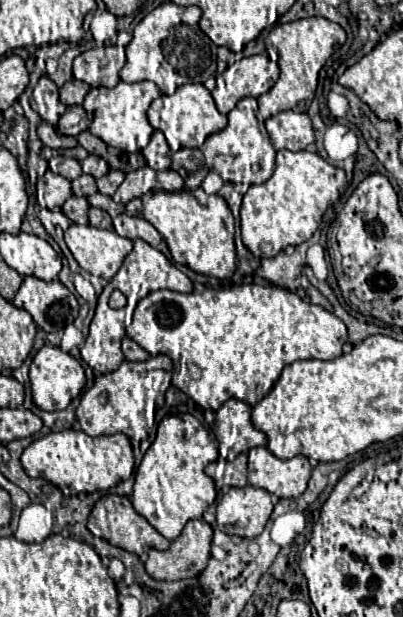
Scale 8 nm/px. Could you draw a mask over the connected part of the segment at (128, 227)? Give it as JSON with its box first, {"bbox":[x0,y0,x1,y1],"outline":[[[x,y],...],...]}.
{"bbox":[113,213,162,247],"outline":[[[122,213],[113,219],[113,229],[121,237],[132,239],[132,241],[144,239],[152,247],[156,247],[162,241],[160,233],[144,217],[130,217],[130,215]]]}

